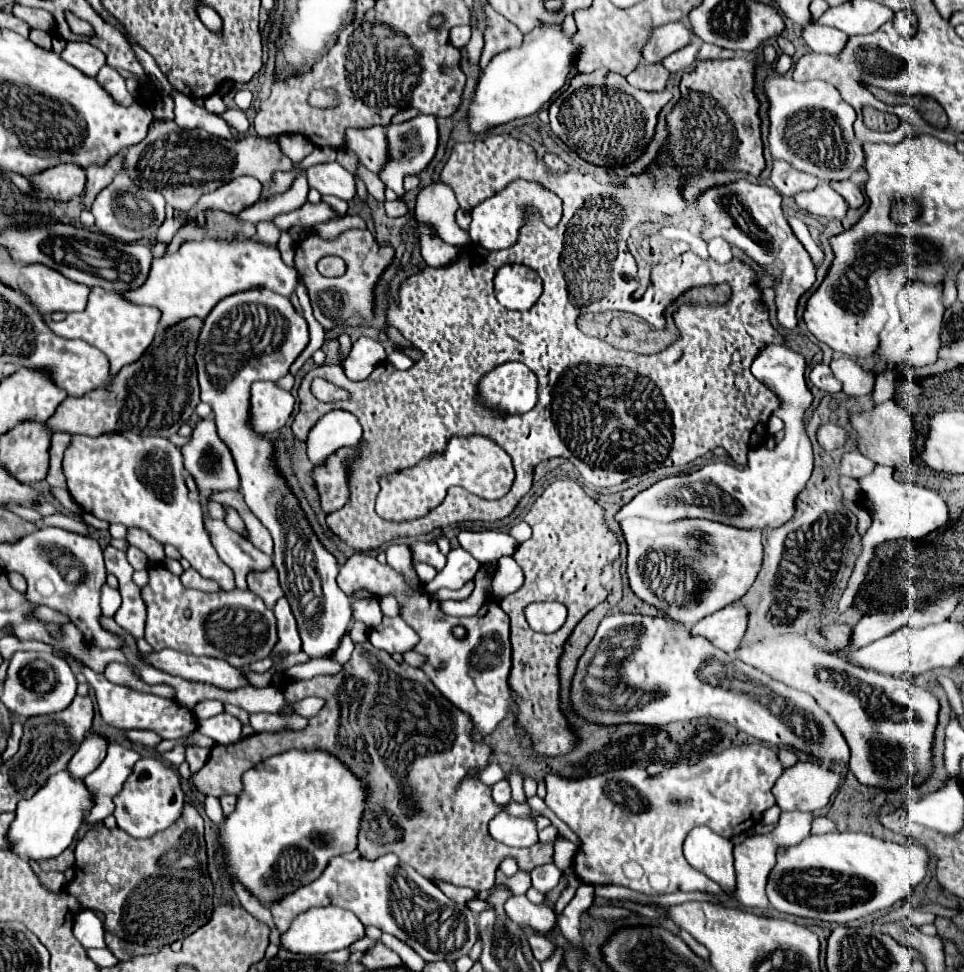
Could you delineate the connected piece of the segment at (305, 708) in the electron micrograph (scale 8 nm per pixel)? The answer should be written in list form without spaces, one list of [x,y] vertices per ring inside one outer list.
[[[306,698],[306,700],[298,702],[294,706],[294,710],[296,710],[296,714],[300,714],[304,718],[312,718],[322,706],[324,706],[324,700],[322,698]]]

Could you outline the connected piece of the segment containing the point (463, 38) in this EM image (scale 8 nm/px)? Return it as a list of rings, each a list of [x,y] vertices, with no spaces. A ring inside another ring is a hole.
[[[455,26],[450,29],[449,37],[451,43],[458,49],[462,49],[471,38],[469,26]]]

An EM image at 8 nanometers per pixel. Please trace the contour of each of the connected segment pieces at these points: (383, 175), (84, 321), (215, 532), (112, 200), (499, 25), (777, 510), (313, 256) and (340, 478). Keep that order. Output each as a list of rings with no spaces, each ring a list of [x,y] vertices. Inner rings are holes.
[[[418,114],[412,120],[406,120],[402,124],[388,124],[386,126],[386,140],[388,140],[388,162],[378,172],[380,180],[392,188],[398,196],[404,194],[402,182],[404,182],[404,160],[432,160],[438,148],[438,124],[436,116],[432,114]]]
[[[92,288],[86,310],[70,312],[66,320],[62,322],[52,322],[50,318],[46,318],[46,322],[54,334],[62,338],[86,340],[88,344],[104,352],[110,362],[110,374],[116,376],[122,366],[136,362],[144,354],[144,350],[152,344],[154,334],[160,326],[160,310],[152,306],[140,306],[140,304],[128,302],[118,292],[106,292],[100,288]]]
[[[206,510],[204,524],[212,536],[212,546],[216,548],[218,556],[222,558],[222,562],[232,566],[234,576],[236,576],[236,586],[240,590],[248,588],[248,584],[246,584],[248,572],[266,570],[272,566],[270,556],[266,556],[262,550],[258,550],[252,542],[240,538],[234,530],[230,530],[226,526],[226,522],[210,518],[208,510]]]
[[[118,174],[110,186],[106,186],[98,196],[96,202],[92,202],[92,214],[96,218],[96,228],[104,234],[110,234],[114,238],[120,238],[124,242],[142,242],[142,240],[154,240],[158,228],[162,226],[166,214],[164,214],[164,196],[156,190],[144,190],[128,178],[128,174]]]
[[[482,4],[482,12],[486,16],[486,30],[484,30],[486,44],[484,44],[480,68],[484,70],[484,66],[488,66],[492,56],[496,56],[498,52],[508,50],[512,46],[520,46],[524,34],[512,22],[508,22],[504,16],[494,12],[488,4]]]
[[[778,344],[764,346],[752,362],[752,374],[780,398],[780,408],[774,410],[774,416],[784,422],[786,434],[774,450],[753,448],[756,450],[750,450],[745,468],[714,461],[702,470],[692,472],[690,476],[664,478],[628,502],[616,514],[616,520],[630,516],[644,516],[660,522],[672,522],[680,518],[708,518],[742,530],[764,530],[766,526],[776,528],[788,522],[794,514],[796,496],[804,490],[814,466],[812,442],[804,424],[804,412],[810,408],[814,398],[806,386],[804,370],[804,356]]]
[[[348,230],[340,234],[336,240],[326,242],[318,238],[316,234],[308,236],[296,246],[296,256],[294,256],[294,268],[298,272],[298,278],[304,282],[306,292],[312,302],[314,318],[322,324],[326,332],[330,332],[336,326],[344,326],[350,316],[356,312],[362,318],[372,318],[372,300],[374,300],[374,286],[386,266],[394,258],[394,248],[392,246],[380,246],[370,230]],[[324,256],[338,256],[346,262],[346,274],[340,278],[324,278],[318,270],[316,264]]]
[[[344,448],[338,450],[338,454],[328,458],[328,464],[322,468],[314,468],[314,482],[316,488],[320,492],[320,500],[322,500],[322,510],[326,514],[338,510],[340,506],[344,506],[348,502],[348,468],[346,468],[346,460],[354,454],[354,448]]]

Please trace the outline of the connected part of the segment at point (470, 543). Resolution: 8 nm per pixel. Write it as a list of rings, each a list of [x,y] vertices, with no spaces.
[[[482,530],[482,532],[460,532],[458,542],[468,550],[480,564],[496,562],[502,556],[512,556],[516,552],[516,540],[510,534]]]

